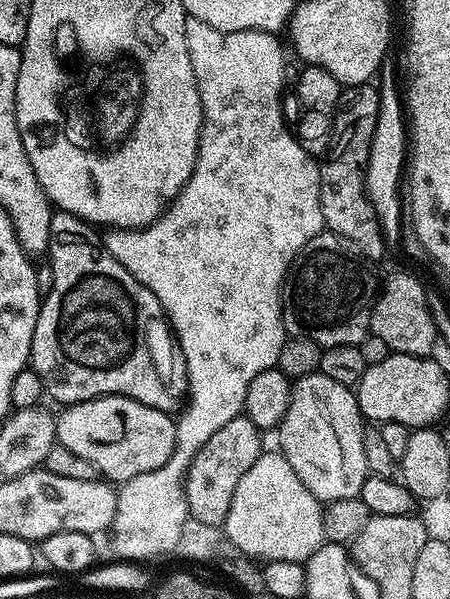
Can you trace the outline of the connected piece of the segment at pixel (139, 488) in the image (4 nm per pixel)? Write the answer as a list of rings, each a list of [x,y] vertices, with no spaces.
[[[188,17],[185,24],[185,44],[189,48],[189,60],[193,66],[193,76],[197,80],[197,92],[199,93],[199,103],[203,109],[203,127],[199,129],[199,151],[195,156],[195,167],[189,176],[186,184],[183,186],[183,191],[175,197],[174,202],[159,215],[155,221],[149,223],[147,226],[137,230],[121,230],[118,228],[112,229],[104,238],[101,238],[102,245],[107,247],[113,258],[125,268],[125,272],[129,272],[129,276],[136,278],[141,284],[145,284],[145,288],[149,288],[149,292],[153,292],[153,296],[157,296],[157,300],[161,304],[163,313],[168,322],[171,324],[172,331],[175,339],[179,341],[179,347],[183,353],[183,359],[187,361],[187,396],[185,402],[185,409],[178,415],[175,423],[175,447],[169,456],[167,463],[161,468],[153,468],[153,472],[141,472],[137,476],[133,476],[128,482],[122,483],[117,490],[117,513],[115,519],[111,521],[109,533],[111,537],[111,549],[120,559],[126,560],[128,563],[147,564],[150,558],[159,558],[162,554],[167,554],[176,549],[178,544],[178,537],[181,536],[182,526],[189,521],[187,513],[187,497],[183,491],[183,479],[187,476],[187,469],[193,460],[193,456],[197,456],[197,452],[201,452],[201,448],[209,440],[209,436],[213,436],[213,432],[217,432],[221,428],[225,428],[225,424],[229,424],[229,420],[240,417],[244,413],[247,404],[247,393],[249,392],[249,384],[253,384],[253,380],[261,372],[278,367],[279,357],[281,356],[281,348],[285,341],[285,331],[283,329],[283,284],[284,281],[295,261],[299,257],[299,250],[305,244],[309,244],[309,240],[313,240],[313,236],[324,233],[325,227],[323,225],[323,217],[321,216],[321,200],[319,199],[319,162],[309,152],[305,152],[303,143],[299,141],[294,133],[291,134],[287,131],[287,122],[283,119],[283,106],[279,103],[279,97],[283,94],[283,50],[279,47],[279,42],[274,33],[270,30],[242,30],[241,32],[221,32],[217,28],[209,28],[209,24],[205,24],[201,20],[193,17]]]

